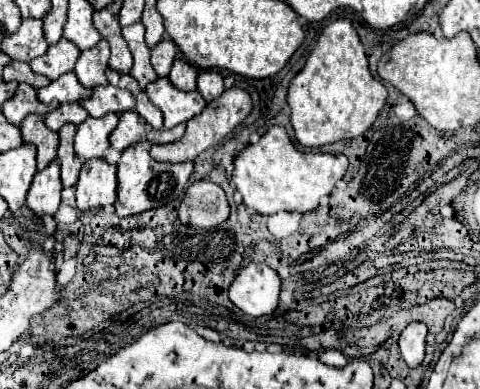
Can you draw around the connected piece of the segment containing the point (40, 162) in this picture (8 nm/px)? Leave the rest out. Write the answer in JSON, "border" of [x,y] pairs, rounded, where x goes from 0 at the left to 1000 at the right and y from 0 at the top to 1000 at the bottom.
{"border":[[[56,296],[44,321],[44,352],[77,378],[77,434],[102,424],[119,398],[119,342],[98,332],[85,296]]]}

